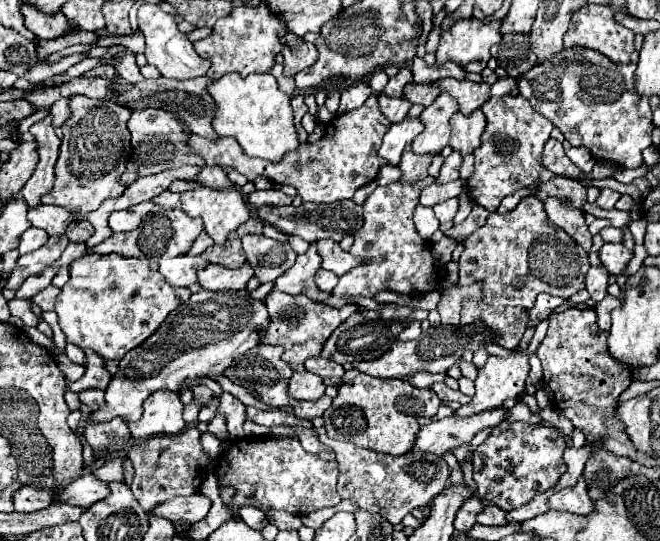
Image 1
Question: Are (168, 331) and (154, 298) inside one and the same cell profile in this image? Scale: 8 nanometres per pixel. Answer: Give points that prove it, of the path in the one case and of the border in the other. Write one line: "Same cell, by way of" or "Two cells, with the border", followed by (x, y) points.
Two cells, with the border (143, 343), (167, 319), (167, 316), (176, 310), (176, 307), (186, 302)

